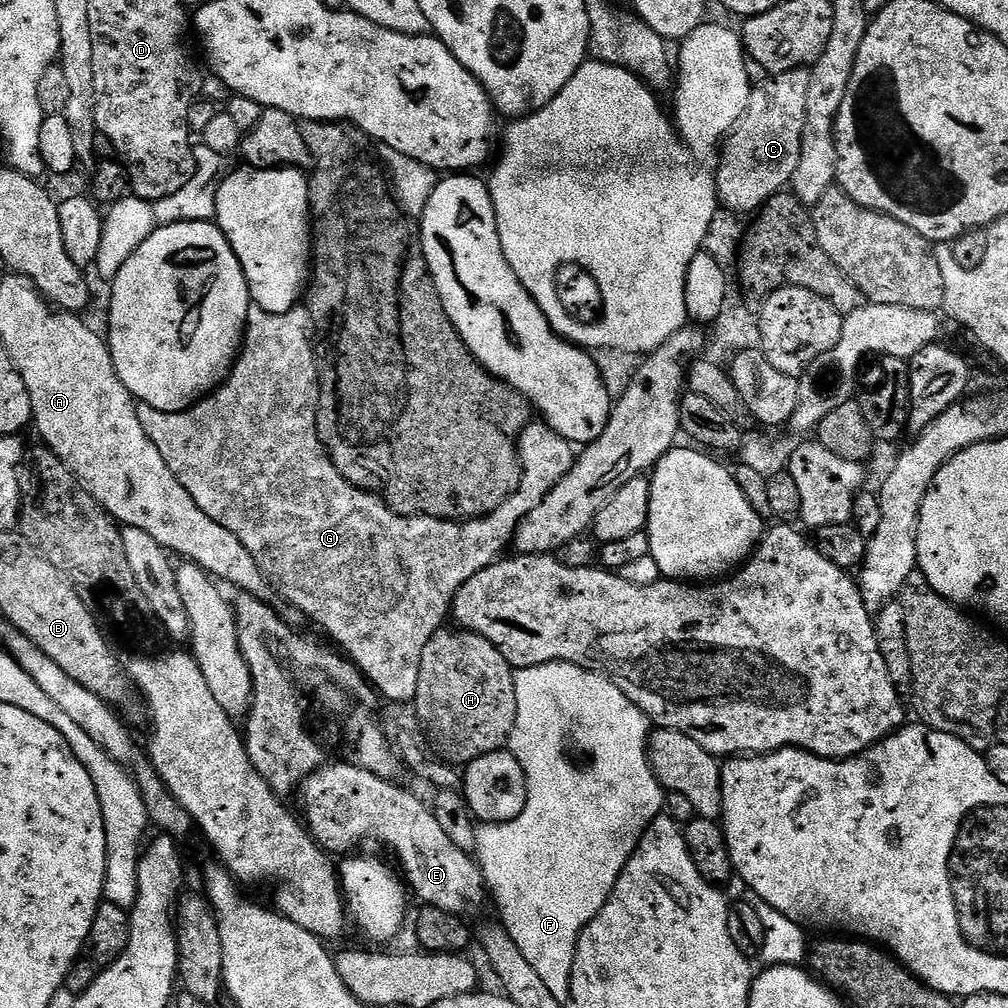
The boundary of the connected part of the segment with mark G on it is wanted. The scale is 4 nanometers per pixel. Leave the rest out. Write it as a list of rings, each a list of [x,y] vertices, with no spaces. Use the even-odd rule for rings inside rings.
[[[304,306],[291,308],[289,312],[268,312],[264,308],[249,307],[248,322],[244,326],[244,339],[240,351],[219,387],[201,395],[191,406],[182,408],[178,412],[163,412],[149,404],[137,403],[136,417],[138,422],[142,422],[142,430],[146,430],[150,442],[158,446],[158,454],[166,458],[166,466],[174,470],[174,478],[178,478],[178,482],[186,486],[186,494],[190,494],[190,498],[198,502],[202,514],[210,514],[214,522],[226,526],[226,530],[230,530],[230,534],[235,534],[238,542],[242,542],[242,546],[250,550],[254,562],[258,562],[258,566],[264,571],[264,577],[271,582],[273,589],[279,595],[281,592],[302,615],[309,616],[326,635],[332,636],[331,643],[363,672],[365,681],[369,685],[373,684],[385,696],[385,701],[412,702],[418,689],[418,670],[422,650],[426,649],[431,636],[445,627],[447,620],[444,619],[449,619],[452,599],[456,597],[460,587],[478,570],[495,564],[505,555],[504,547],[507,544],[509,547],[513,543],[520,520],[526,518],[526,514],[530,514],[530,510],[534,510],[534,506],[538,506],[546,498],[546,494],[550,494],[550,490],[554,490],[554,486],[562,482],[562,478],[566,478],[566,474],[574,466],[578,452],[572,441],[556,432],[547,422],[539,422],[540,424],[529,422],[520,435],[520,465],[524,473],[518,490],[514,490],[514,494],[510,494],[510,498],[506,498],[502,506],[498,506],[486,516],[478,516],[471,520],[439,520],[433,516],[402,516],[398,512],[393,512],[379,496],[366,492],[363,488],[354,487],[334,466],[327,450],[324,449],[324,444],[320,441],[320,435],[316,429],[320,380],[316,376],[314,340],[310,335],[312,327],[308,309]]]

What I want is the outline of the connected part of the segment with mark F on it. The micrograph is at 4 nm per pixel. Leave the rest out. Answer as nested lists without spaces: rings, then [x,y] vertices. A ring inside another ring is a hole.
[[[555,660],[552,664],[535,664],[533,668],[515,669],[515,678],[517,720],[514,722],[512,736],[508,739],[507,747],[516,755],[526,774],[526,786],[528,787],[526,806],[522,810],[522,814],[518,814],[518,818],[507,820],[501,824],[484,822],[477,827],[474,859],[482,870],[484,883],[491,899],[493,896],[497,906],[500,907],[501,918],[499,917],[499,919],[502,921],[502,927],[508,931],[510,938],[514,938],[514,942],[518,946],[518,950],[522,950],[526,962],[530,962],[530,966],[534,966],[538,978],[542,978],[542,982],[546,982],[550,994],[554,994],[554,998],[558,998],[560,1005],[564,1006],[569,1003],[572,994],[572,967],[580,932],[595,918],[598,910],[602,910],[602,906],[606,906],[626,862],[630,862],[645,830],[650,826],[650,822],[654,822],[656,816],[665,811],[666,789],[654,774],[652,764],[648,761],[648,737],[650,735],[648,717],[637,704],[626,698],[626,694],[622,694],[622,690],[608,675],[588,666]]]

